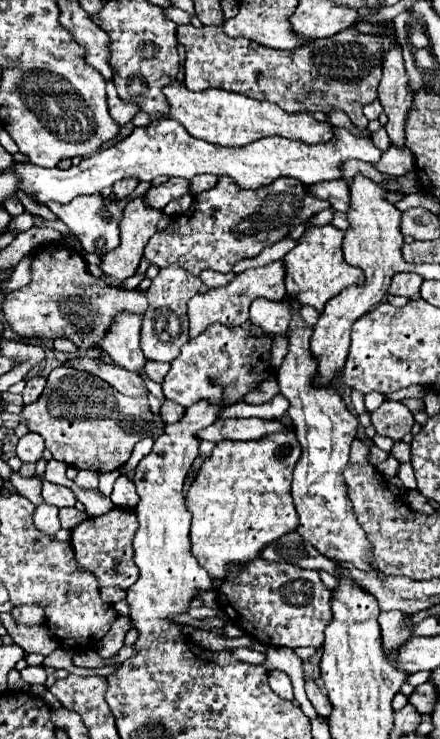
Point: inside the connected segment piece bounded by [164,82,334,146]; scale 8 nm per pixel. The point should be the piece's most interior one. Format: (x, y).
(220, 117)

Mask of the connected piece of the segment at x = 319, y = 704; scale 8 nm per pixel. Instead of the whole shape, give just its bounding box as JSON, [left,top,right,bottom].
[306,682,332,716]

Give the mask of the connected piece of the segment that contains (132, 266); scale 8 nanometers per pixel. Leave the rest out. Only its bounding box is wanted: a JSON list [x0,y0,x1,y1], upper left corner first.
[102,196,162,286]

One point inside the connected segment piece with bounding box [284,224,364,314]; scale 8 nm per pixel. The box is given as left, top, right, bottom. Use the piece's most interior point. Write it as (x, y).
(316, 271)

